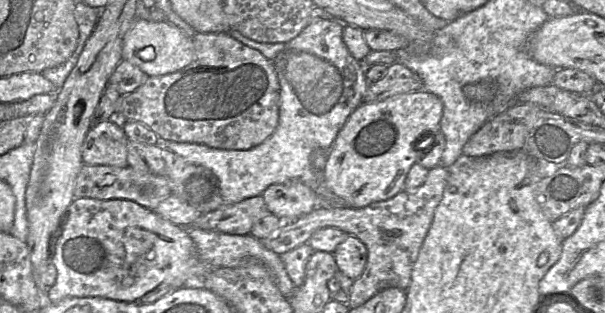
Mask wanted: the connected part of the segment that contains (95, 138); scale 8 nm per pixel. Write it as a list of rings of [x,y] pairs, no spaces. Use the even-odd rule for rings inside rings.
[[[109,119],[94,125],[82,145],[82,160],[88,165],[128,166],[128,137],[120,120]]]

